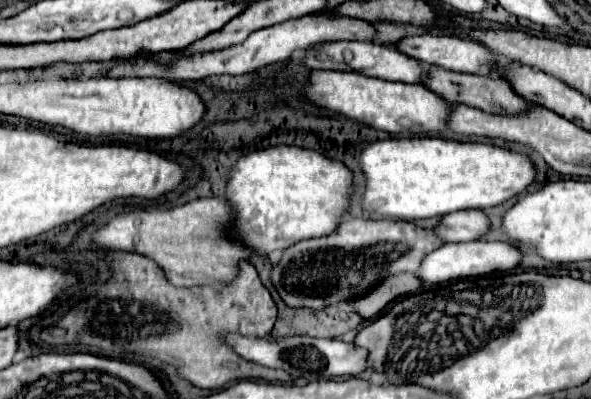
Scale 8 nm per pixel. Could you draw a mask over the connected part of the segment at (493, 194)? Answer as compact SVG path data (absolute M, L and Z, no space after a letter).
M393 138L365 146L359 158L365 176L361 208L399 220L443 216L453 210L489 208L523 192L535 178L533 164L491 144L471 144L443 138Z

